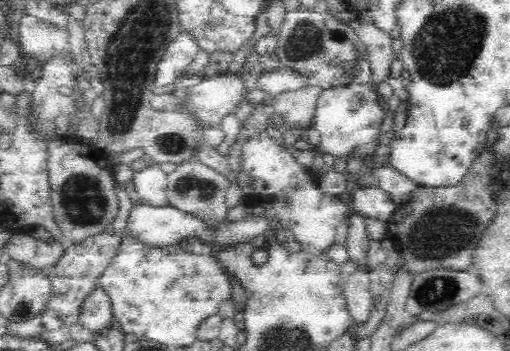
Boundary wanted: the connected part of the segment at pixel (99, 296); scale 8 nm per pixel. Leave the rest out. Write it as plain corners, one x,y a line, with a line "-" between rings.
97,288
87,296
80,307
77,322
93,334
114,322
110,299
102,289

